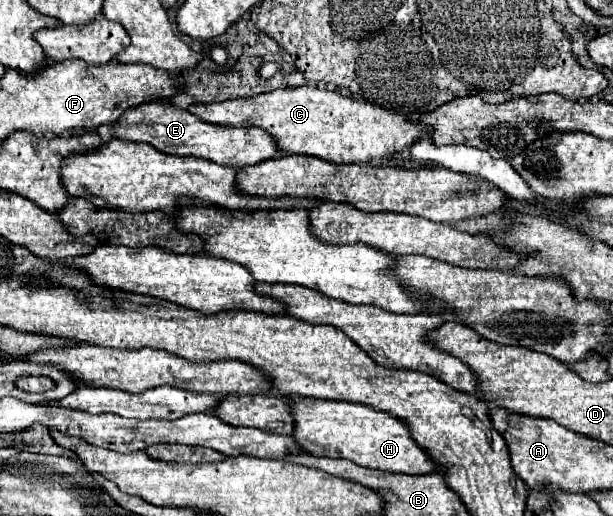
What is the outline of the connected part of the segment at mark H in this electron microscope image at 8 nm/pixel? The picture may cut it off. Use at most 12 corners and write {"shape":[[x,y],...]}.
{"shape":[[292,398],[314,456],[404,474],[444,470],[394,414]]}

